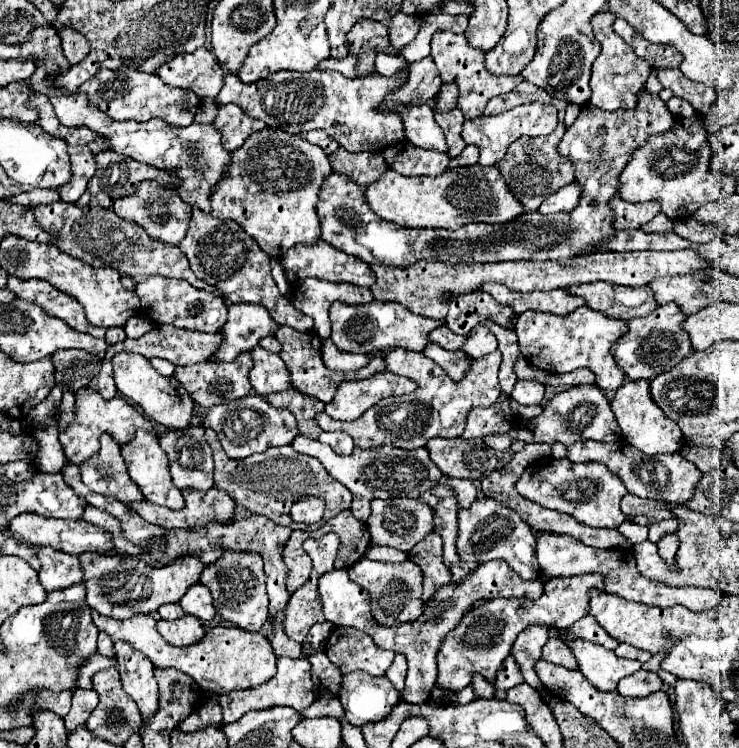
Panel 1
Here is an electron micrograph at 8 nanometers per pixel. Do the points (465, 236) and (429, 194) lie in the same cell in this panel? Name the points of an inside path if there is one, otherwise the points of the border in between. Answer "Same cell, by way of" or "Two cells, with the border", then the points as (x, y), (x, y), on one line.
Two cells, with the border (379, 215), (386, 221), (391, 221), (402, 227), (446, 228), (453, 230), (471, 222), (505, 223), (516, 216)

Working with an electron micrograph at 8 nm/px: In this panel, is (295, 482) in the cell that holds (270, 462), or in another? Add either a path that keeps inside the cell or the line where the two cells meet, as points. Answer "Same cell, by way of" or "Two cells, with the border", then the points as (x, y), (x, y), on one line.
Same cell, by way of (285, 469)

